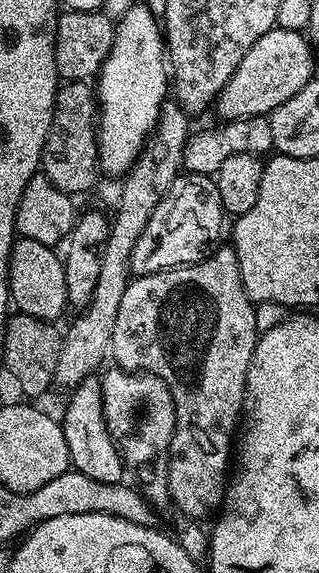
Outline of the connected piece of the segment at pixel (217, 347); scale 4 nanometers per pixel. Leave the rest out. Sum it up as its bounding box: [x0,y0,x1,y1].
[110,245,260,521]

